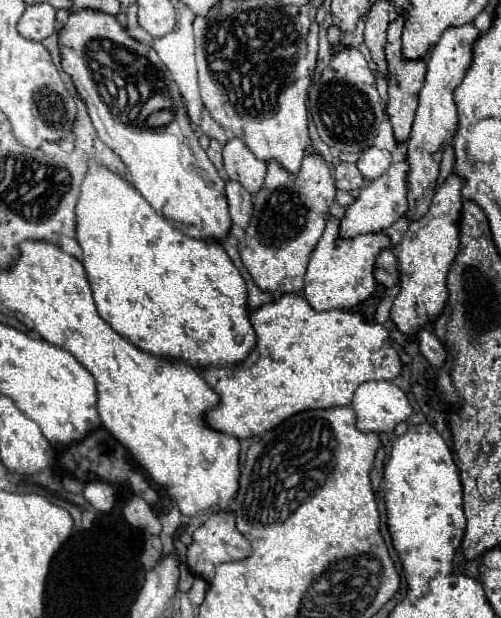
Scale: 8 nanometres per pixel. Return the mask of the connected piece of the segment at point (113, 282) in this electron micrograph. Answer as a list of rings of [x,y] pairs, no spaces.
[[[91,164],[83,182],[81,182],[81,194],[77,198],[77,206],[75,206],[75,234],[77,234],[77,244],[83,250],[81,256],[81,264],[87,272],[87,280],[89,286],[93,290],[93,298],[95,298],[95,306],[99,316],[115,330],[119,332],[123,338],[127,338],[133,346],[155,354],[155,356],[169,356],[169,358],[179,358],[185,364],[189,364],[191,368],[199,368],[199,366],[233,366],[237,362],[241,362],[249,350],[255,346],[255,332],[253,326],[249,322],[249,312],[247,312],[247,288],[245,282],[239,274],[239,270],[233,266],[231,258],[227,256],[227,252],[223,250],[223,246],[219,242],[213,240],[203,240],[203,238],[189,238],[185,236],[181,230],[177,230],[173,224],[169,224],[163,216],[159,216],[149,202],[135,190],[135,186],[121,178],[119,174],[107,170],[105,166],[95,166]]]

